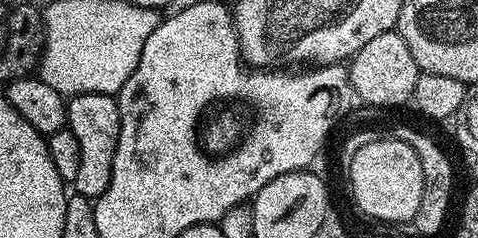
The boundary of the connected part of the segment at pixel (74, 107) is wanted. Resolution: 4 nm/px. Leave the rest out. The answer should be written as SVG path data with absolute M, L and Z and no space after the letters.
M84 93L69 96L66 105L66 127L80 144L80 169L72 187L91 201L99 199L112 179L112 157L116 157L116 141L120 137L118 101L113 95Z

